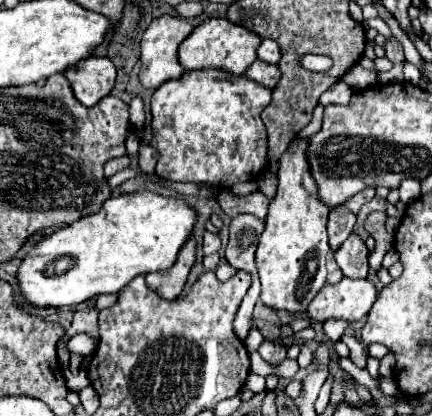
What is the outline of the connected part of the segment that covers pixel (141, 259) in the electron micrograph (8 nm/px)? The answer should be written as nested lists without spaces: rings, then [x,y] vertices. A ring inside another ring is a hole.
[[[154,191],[110,197],[98,213],[54,231],[22,259],[16,273],[22,295],[36,307],[66,307],[102,293],[118,293],[136,275],[170,269],[196,219],[196,211],[182,197]]]

